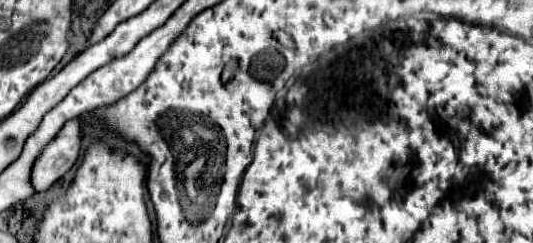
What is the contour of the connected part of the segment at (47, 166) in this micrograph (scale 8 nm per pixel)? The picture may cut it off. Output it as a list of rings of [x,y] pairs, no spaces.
[[[67,121],[63,129],[53,137],[49,145],[37,155],[31,167],[31,185],[33,189],[47,191],[53,183],[57,183],[75,163],[81,149],[79,141],[79,121]]]

